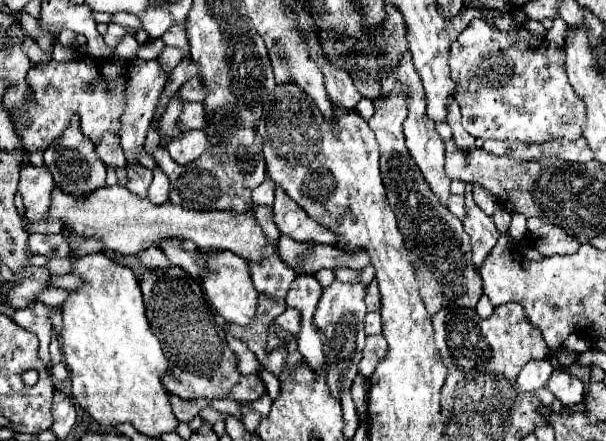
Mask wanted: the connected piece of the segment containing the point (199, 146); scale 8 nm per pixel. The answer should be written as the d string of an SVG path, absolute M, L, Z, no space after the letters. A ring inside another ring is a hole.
M190 130L190 132L182 132L180 138L166 142L164 148L170 152L174 162L188 164L200 158L204 150L212 150L212 144L208 142L204 130Z

